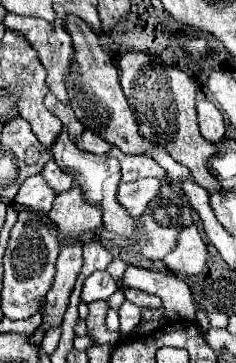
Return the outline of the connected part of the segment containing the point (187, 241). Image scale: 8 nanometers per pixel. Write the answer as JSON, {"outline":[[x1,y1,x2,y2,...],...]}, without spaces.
{"outline":[[191,225,185,231,181,231,177,249,171,251,163,261,173,273,201,275,207,269,207,257,209,257,207,243,199,235,199,229]]}

